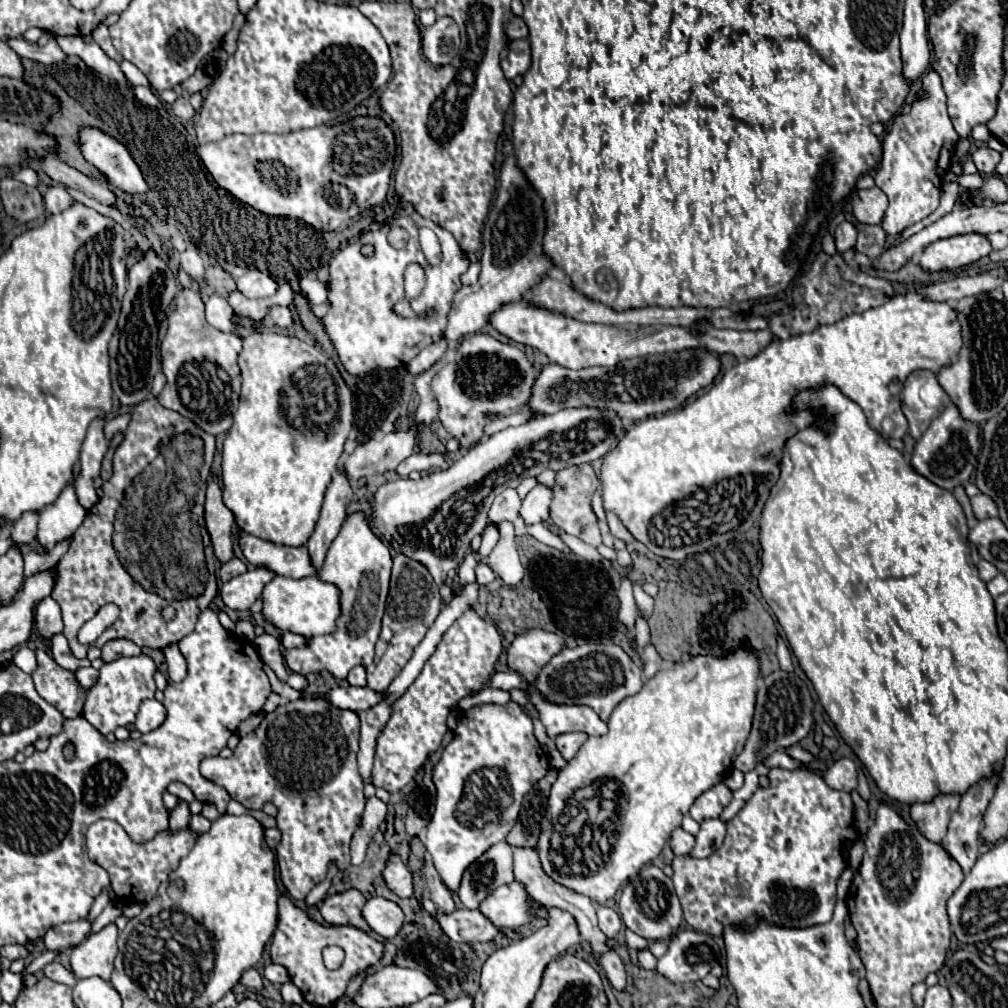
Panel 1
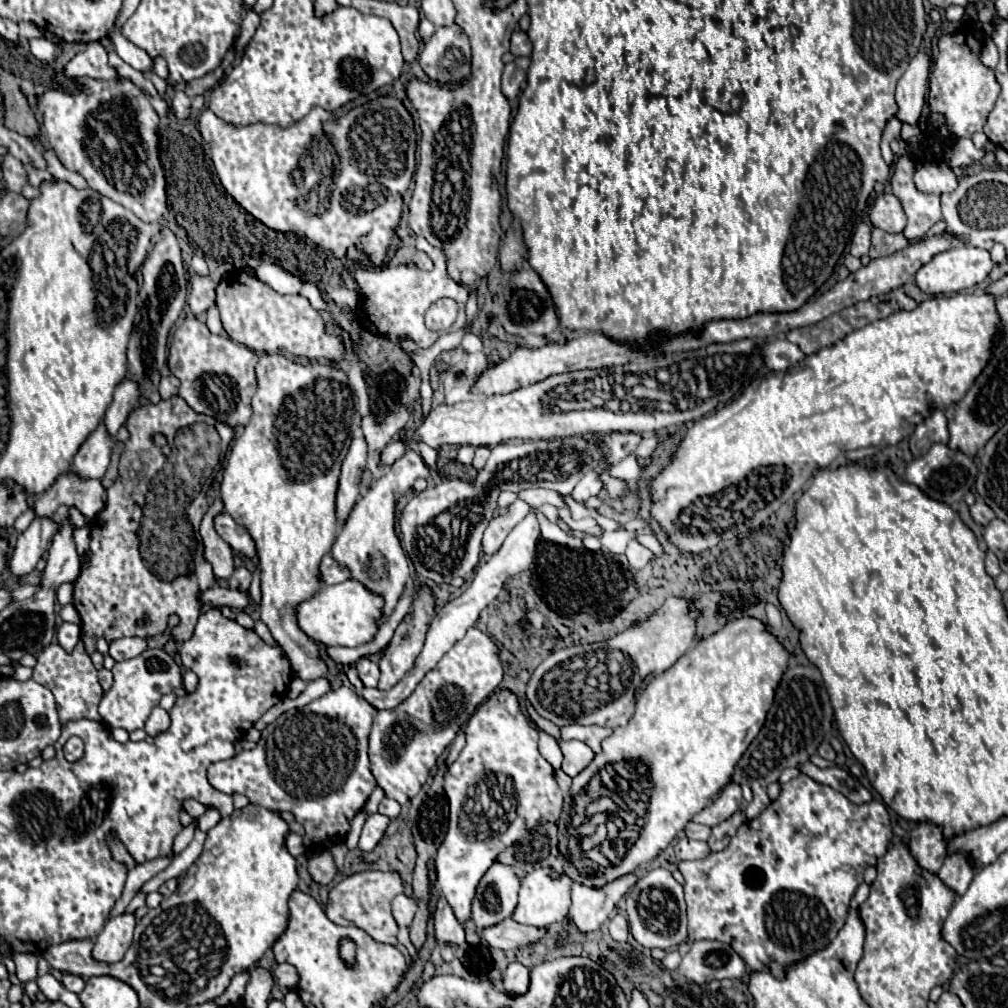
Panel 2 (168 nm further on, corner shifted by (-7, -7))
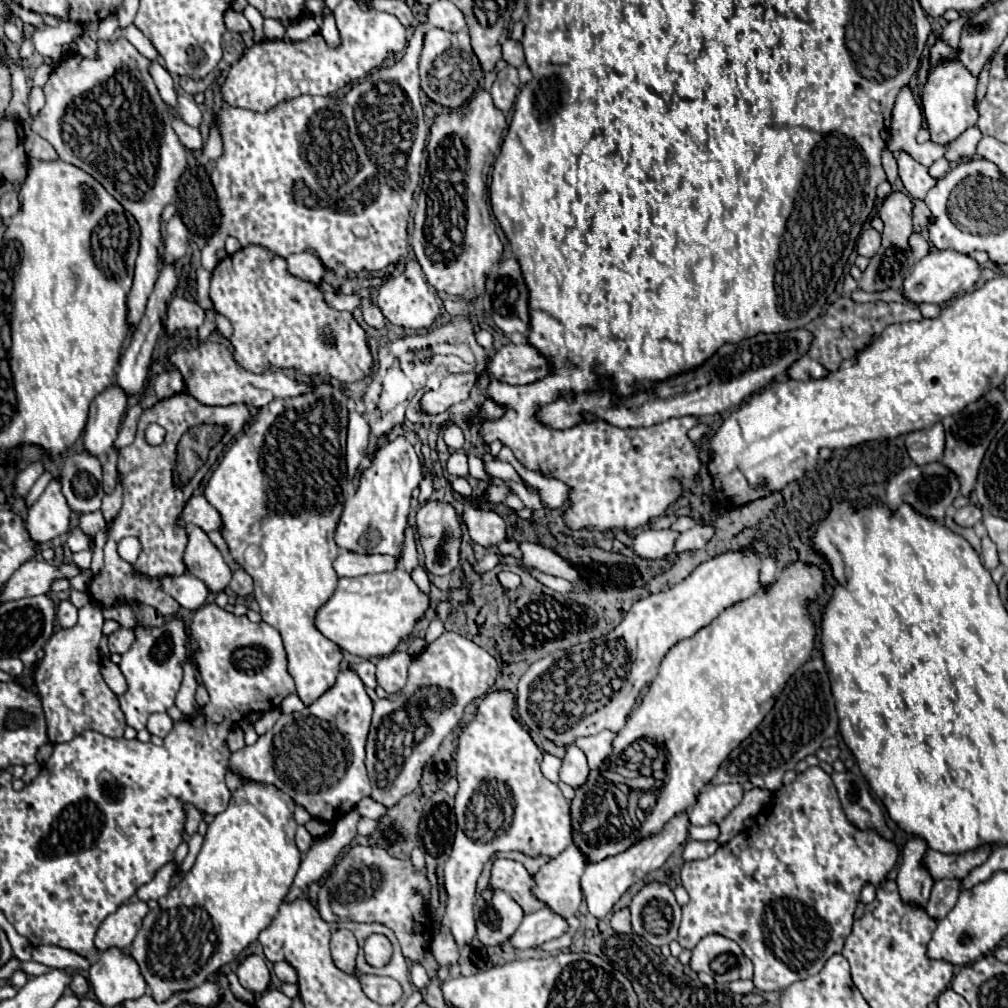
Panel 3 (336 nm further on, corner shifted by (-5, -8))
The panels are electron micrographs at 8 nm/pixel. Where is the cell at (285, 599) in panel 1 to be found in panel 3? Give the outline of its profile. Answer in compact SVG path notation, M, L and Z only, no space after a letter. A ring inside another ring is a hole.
M405 568L383 574L365 574L357 578L339 578L337 592L317 612L317 628L323 636L339 644L345 652L361 658L389 656L405 642L413 626L427 614L431 600L423 594Z

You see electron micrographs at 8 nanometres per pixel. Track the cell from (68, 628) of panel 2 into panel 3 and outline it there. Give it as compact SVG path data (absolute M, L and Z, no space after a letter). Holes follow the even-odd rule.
M69 600L59 602L59 606L57 606L57 620L61 622L63 628L71 628L73 624L77 624L77 608Z

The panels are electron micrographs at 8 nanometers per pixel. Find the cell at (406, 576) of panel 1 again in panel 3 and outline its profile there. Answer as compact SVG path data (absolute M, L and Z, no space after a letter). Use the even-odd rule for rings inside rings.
M393 652L391 656L379 658L379 662L377 662L377 682L385 692L395 694L405 686L409 660L411 660L411 656L407 652Z

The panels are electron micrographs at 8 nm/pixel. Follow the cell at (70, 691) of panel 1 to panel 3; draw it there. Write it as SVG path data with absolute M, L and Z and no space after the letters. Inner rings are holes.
M89 602L79 610L79 620L73 628L61 628L49 638L45 644L45 656L35 668L35 684L41 694L41 704L47 720L47 736L53 744L69 742L83 730L95 730L111 738L121 738L127 728L119 698L109 690L101 676L101 628L101 608Z

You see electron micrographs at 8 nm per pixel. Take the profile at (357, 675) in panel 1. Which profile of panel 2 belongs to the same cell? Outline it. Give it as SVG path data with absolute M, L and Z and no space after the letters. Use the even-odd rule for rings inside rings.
M363 657L363 659L357 661L357 673L359 673L359 679L363 681L365 687L377 687L377 681L379 681L377 663L373 663L371 659Z

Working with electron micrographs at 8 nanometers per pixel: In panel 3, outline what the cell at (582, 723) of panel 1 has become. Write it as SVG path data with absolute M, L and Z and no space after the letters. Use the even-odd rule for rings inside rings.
M603 730L603 732L595 734L595 736L587 736L587 738L577 740L575 746L579 746L585 752L589 768L597 770L603 764L603 760L611 754L611 750L613 750L613 738L615 738L613 732Z

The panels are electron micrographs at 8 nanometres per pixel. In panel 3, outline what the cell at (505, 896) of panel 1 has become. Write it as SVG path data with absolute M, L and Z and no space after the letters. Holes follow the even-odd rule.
M571 844L569 848L565 848L565 852L561 852L557 858L549 860L549 862L537 872L537 876L535 876L535 884L537 884L537 886L535 886L535 896L537 896L539 900L543 900L549 908L553 908L559 916L569 918L569 916L577 914L579 904L581 904L581 900L583 900L583 892L581 892L579 880L581 880L581 874L583 874L583 870L585 870L587 864L589 864L587 856L579 850L579 846Z

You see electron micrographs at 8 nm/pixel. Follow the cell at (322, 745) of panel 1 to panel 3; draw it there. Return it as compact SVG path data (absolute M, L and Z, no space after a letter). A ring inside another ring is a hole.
M343 668L337 676L335 686L325 692L317 702L307 706L295 714L283 714L273 730L259 736L253 746L245 746L239 752L231 754L231 768L239 774L241 780L257 780L263 784L275 784L283 792L287 792L297 804L301 804L311 816L337 822L343 814L355 808L357 800L369 796L369 778L365 770L365 736L371 724L373 704L365 692L365 684L357 676L355 670Z

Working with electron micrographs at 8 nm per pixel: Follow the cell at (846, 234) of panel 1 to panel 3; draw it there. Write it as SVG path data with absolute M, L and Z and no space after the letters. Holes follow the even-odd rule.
M865 224L861 230L861 236L857 240L857 252L861 256L871 258L879 250L879 246L881 246L881 234L875 228L871 228L869 224Z

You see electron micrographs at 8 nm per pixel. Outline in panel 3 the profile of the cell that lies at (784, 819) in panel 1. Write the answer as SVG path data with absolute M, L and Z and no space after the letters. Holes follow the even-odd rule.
M819 766L807 768L805 772L797 774L797 778L791 784L781 786L771 796L771 800L763 806L761 814L757 816L757 820L755 820L755 824L751 828L739 832L731 842L719 846L719 850L713 856L709 856L707 860L691 860L691 862L683 864L681 882L683 882L685 890L687 890L687 894L689 894L689 902L683 906L683 920L681 920L681 926L679 926L679 944L683 948L693 950L703 936L723 934L723 936L735 940L741 946L743 954L747 958L751 958L751 962L755 966L753 982L755 982L755 986L759 990L763 990L763 992L785 990L793 982L799 982L799 980L805 980L811 974L817 974L833 954L841 952L841 948L845 944L845 938L851 934L853 912L857 908L861 888L865 884L881 884L883 880L887 880L887 874L893 870L897 858L899 858L899 850L897 850L897 846L893 842L881 840L881 836L877 836L877 832L857 832L857 828L845 818L845 812L843 812L841 802L837 798L837 790L835 790L835 786L831 782L831 776L825 774Z

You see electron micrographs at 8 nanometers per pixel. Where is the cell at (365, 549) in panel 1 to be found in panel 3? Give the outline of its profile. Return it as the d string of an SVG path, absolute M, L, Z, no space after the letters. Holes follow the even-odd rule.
M397 436L395 440L379 446L373 456L373 464L363 470L357 492L345 502L335 540L341 548L369 554L385 552L399 556L403 548L403 530L407 526L411 492L423 480L421 462L407 438Z

